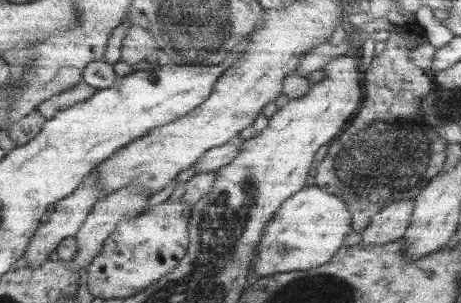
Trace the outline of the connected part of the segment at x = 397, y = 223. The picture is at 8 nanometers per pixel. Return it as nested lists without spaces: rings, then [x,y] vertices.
[[[416,199],[400,201],[387,206],[374,217],[371,225],[363,231],[363,245],[389,245],[404,239],[412,224]]]

